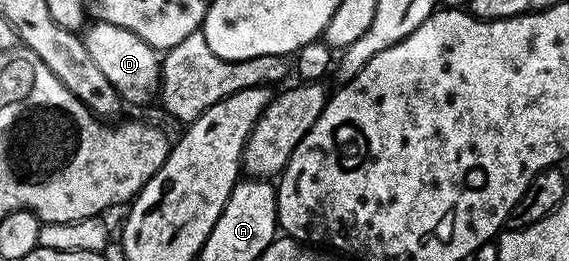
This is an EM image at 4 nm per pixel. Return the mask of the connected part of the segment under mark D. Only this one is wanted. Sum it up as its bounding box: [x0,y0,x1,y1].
[81,22,161,105]

